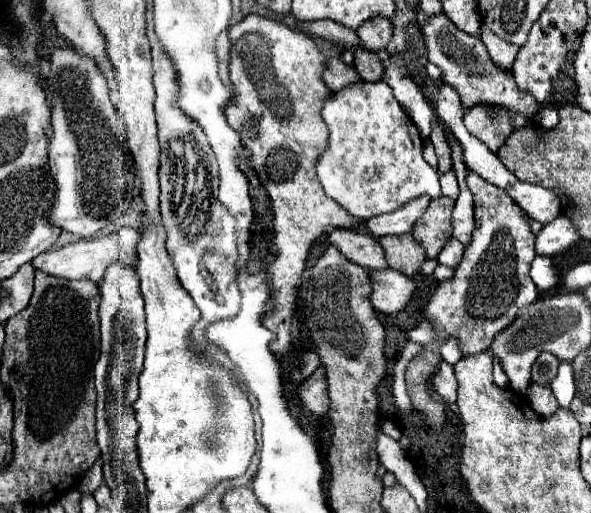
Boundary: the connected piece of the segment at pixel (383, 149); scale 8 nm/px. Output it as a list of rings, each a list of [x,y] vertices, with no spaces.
[[[387,82],[347,86],[325,102],[323,118],[331,134],[323,158],[317,162],[317,174],[325,192],[353,218],[373,218],[393,212],[421,194],[429,194],[431,198],[441,196],[439,174],[423,160],[421,134],[395,100]]]

